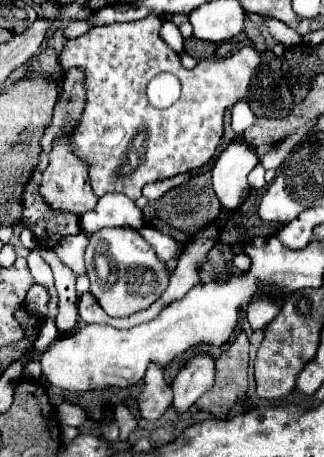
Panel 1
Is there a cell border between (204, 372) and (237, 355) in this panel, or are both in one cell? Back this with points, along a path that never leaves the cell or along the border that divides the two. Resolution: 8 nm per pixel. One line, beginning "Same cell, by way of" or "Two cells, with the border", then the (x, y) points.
Two cells, with the border (194, 407), (196, 402), (213, 386), (215, 380), (216, 360)

